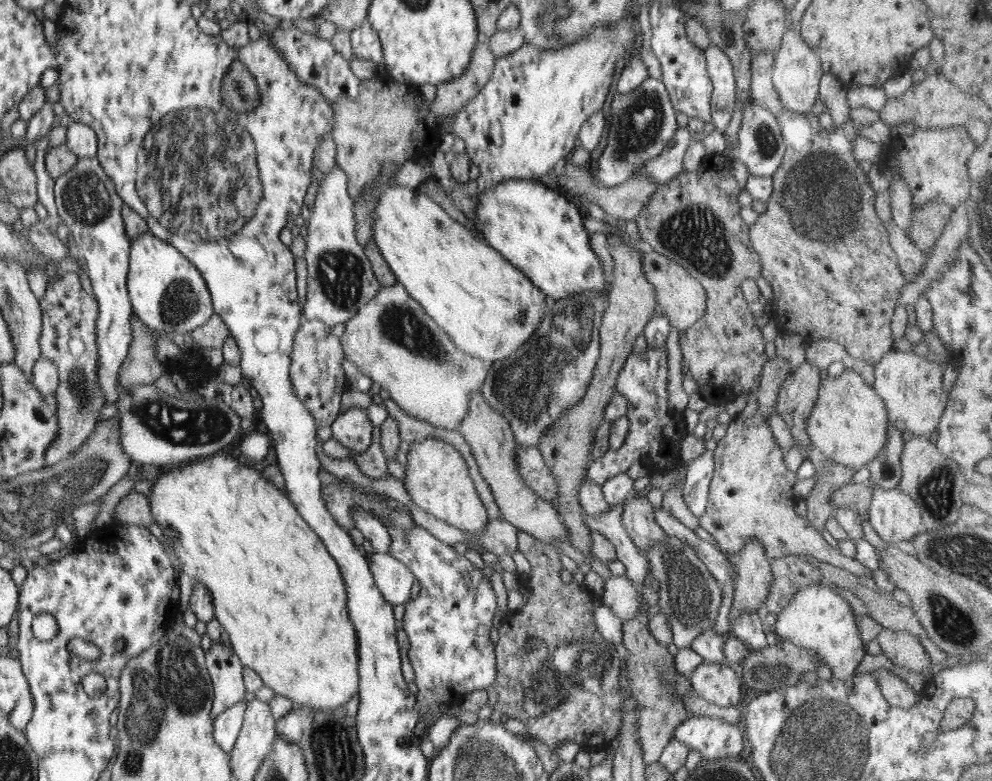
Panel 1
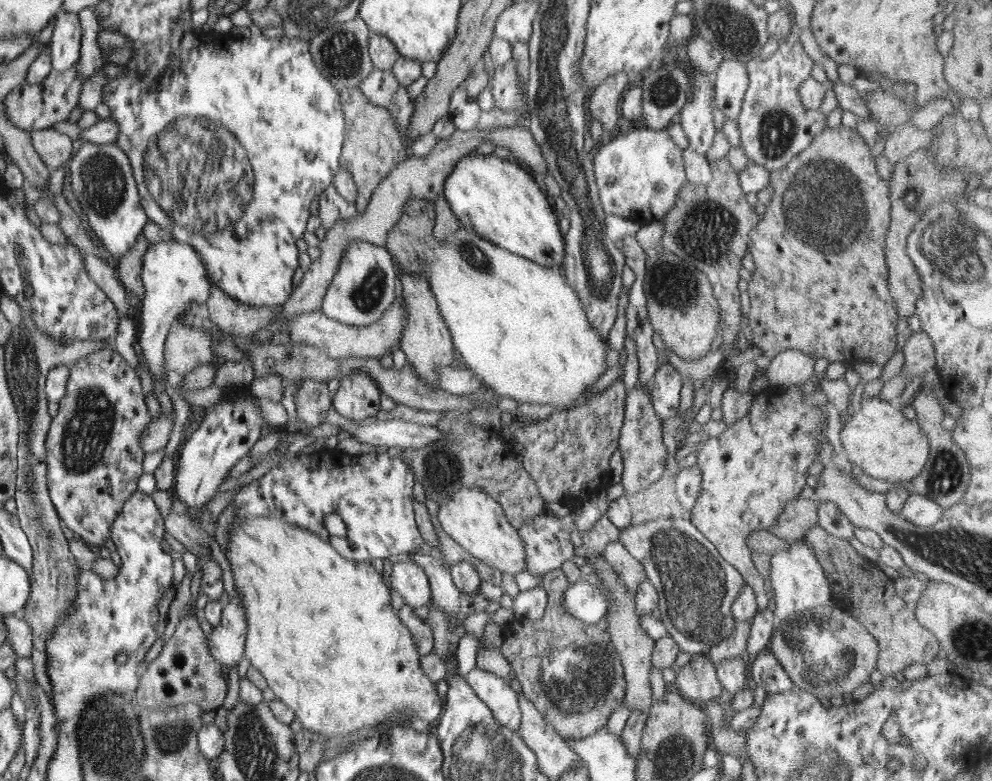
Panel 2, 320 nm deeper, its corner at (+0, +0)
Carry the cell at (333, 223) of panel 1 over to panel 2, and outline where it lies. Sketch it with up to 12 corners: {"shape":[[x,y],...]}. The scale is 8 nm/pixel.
{"shape":[[349,243],[320,310],[350,326],[396,298],[389,250]]}

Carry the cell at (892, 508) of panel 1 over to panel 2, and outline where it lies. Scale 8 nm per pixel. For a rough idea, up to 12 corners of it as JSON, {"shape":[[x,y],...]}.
{"shape":[[912,493],[899,515],[916,527],[938,523],[943,508]]}

